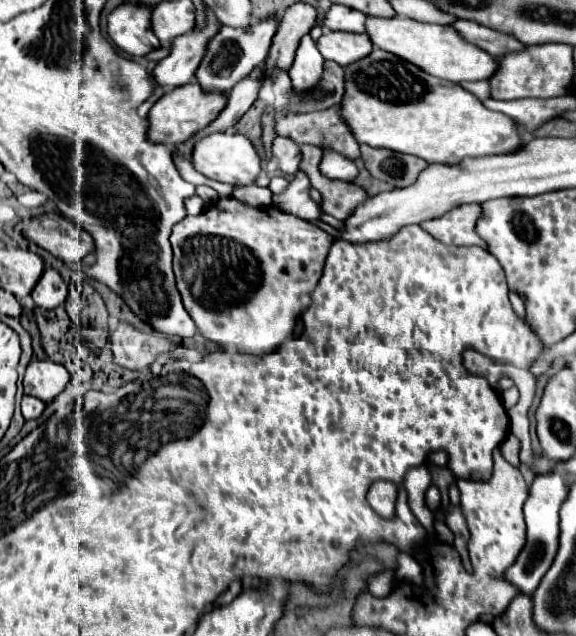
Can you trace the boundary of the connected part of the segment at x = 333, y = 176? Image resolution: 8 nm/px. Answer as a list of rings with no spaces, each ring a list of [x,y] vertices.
[[[323,146],[323,158],[319,162],[319,170],[329,180],[345,180],[345,182],[353,182],[359,174],[359,168],[351,158],[325,146]]]

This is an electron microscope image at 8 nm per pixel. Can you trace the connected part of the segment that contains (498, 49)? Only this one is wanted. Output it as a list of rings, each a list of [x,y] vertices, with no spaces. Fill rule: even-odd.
[[[457,20],[453,24],[453,28],[461,30],[461,34],[465,38],[469,38],[469,42],[473,42],[477,46],[483,46],[483,50],[487,50],[493,56],[501,56],[501,54],[505,56],[509,52],[521,52],[521,50],[527,48],[523,42],[519,42],[511,34],[507,36],[503,32],[485,28],[481,24],[475,24],[475,22],[469,22],[469,20]]]

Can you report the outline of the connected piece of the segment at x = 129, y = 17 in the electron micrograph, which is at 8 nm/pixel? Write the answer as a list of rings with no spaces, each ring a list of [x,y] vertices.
[[[117,6],[107,18],[107,34],[115,46],[131,56],[143,58],[151,50],[159,48],[159,40],[151,30],[149,22],[151,10],[141,10],[141,6]]]

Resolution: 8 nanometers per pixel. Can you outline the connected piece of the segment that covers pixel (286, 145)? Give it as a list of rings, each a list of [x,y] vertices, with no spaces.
[[[277,136],[273,140],[273,156],[279,158],[279,168],[287,174],[295,174],[301,164],[301,146],[287,136]]]

